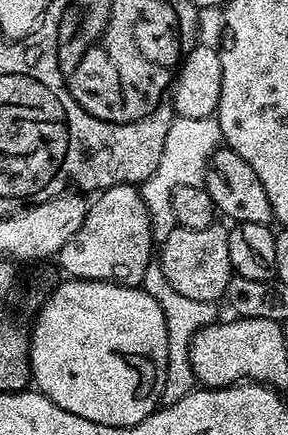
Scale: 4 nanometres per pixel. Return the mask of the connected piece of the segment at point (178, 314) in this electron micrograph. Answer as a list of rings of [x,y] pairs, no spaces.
[[[155,262],[145,270],[141,287],[161,306],[161,314],[165,314],[165,330],[167,331],[169,350],[167,351],[167,365],[165,366],[161,400],[164,405],[176,404],[181,402],[181,398],[185,398],[196,387],[197,381],[193,374],[193,366],[189,362],[191,339],[206,324],[216,323],[216,305],[205,300],[185,298],[185,294],[177,294],[177,290],[173,290],[173,286],[169,286],[169,278],[165,278],[165,274]]]

